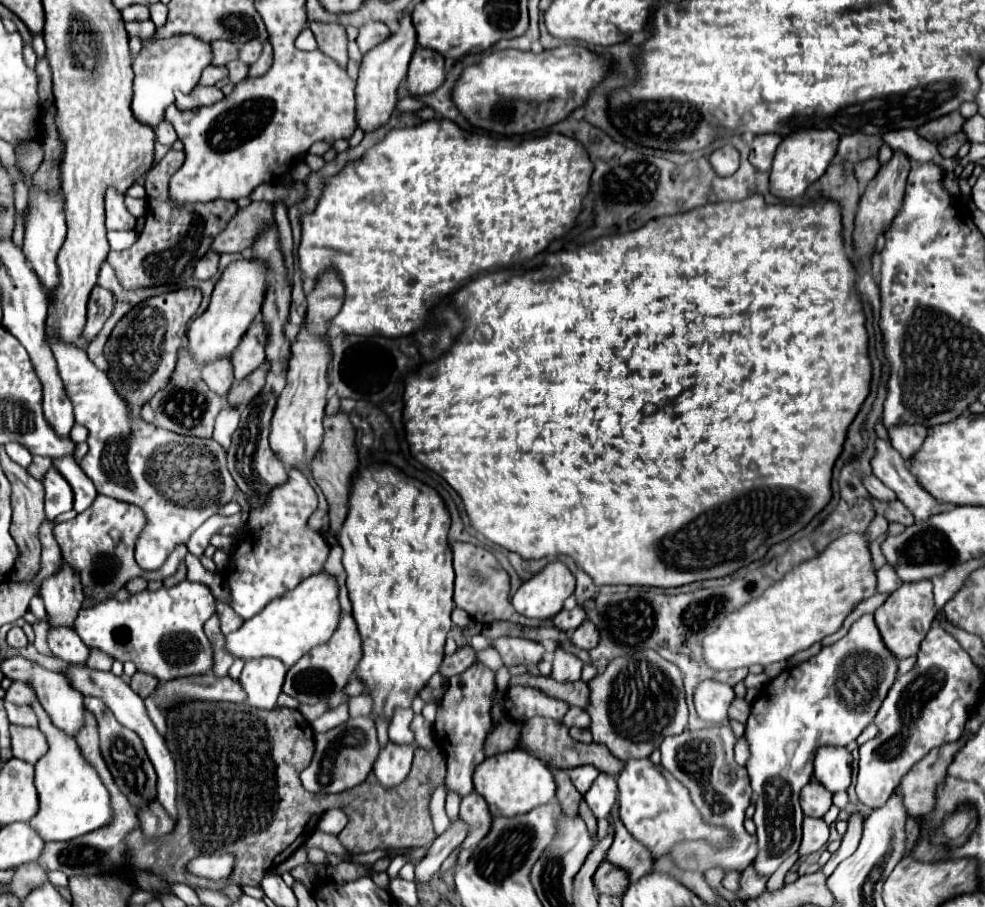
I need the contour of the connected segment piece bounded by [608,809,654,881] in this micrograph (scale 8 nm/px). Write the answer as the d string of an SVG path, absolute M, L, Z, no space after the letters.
M612 811L614 823L616 823L616 835L614 835L614 845L610 847L608 853L608 861L626 871L630 881L638 881L640 877L652 873L654 869L654 857L652 853L638 841L634 841L634 837L630 837L630 833L626 831L626 827L620 823L618 819L618 811Z

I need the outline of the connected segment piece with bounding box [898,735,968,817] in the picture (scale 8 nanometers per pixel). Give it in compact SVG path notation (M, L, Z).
M962 735L958 741L950 745L942 745L938 749L932 749L930 755L926 755L906 777L900 781L898 791L904 795L904 805L908 809L908 815L922 817L930 811L934 811L936 805L936 789L946 779L946 769L952 763L954 755L966 745L968 737Z

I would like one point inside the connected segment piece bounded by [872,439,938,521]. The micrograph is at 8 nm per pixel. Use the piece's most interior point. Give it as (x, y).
(889, 467)

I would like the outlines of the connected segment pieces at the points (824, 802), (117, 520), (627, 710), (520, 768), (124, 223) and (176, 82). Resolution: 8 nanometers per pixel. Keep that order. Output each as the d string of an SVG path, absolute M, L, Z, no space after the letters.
M812 779L800 791L800 805L802 805L804 815L824 817L826 811L830 809L830 805L832 805L832 793L822 783Z
M98 495L96 501L92 503L92 507L86 509L84 513L80 513L78 517L74 517L72 521L66 521L66 523L60 523L54 527L54 535L62 549L66 563L72 565L74 569L78 569L82 575L82 585L84 585L86 597L106 601L118 589L122 589L126 585L126 581L130 581L132 577L142 575L148 581L150 579L162 581L164 577L168 577L176 571L178 563L184 561L186 545L176 545L176 549L168 555L164 565L156 571L144 571L138 567L138 563L134 561L134 545L144 527L146 527L146 515L140 507L106 497L106 495Z
M654 649L616 657L608 663L604 673L598 673L588 681L588 687L590 703L584 711L590 715L594 743L604 743L610 753L622 761L650 757L664 737L678 735L686 729L688 707L682 673L672 661L666 661Z
M524 749L498 753L482 761L482 765L478 765L478 769L474 771L474 789L486 799L494 817L522 815L534 807L550 803L556 793L556 785L548 765L528 751L524 753Z
M114 189L106 195L106 229L116 231L130 231L136 227L136 217L128 213L124 207L124 195L114 193Z
M178 33L168 39L144 41L142 51L136 55L134 69L134 99L132 111L138 121L156 127L162 121L164 109L174 103L174 91L192 91L198 85L200 73L212 63L210 43L194 37L190 33Z

